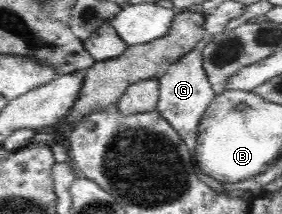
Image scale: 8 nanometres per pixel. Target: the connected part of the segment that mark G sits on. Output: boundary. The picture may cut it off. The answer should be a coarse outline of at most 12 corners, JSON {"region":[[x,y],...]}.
{"region":[[207,36],[160,79],[156,109],[198,166],[198,125],[217,96],[204,69]]}

